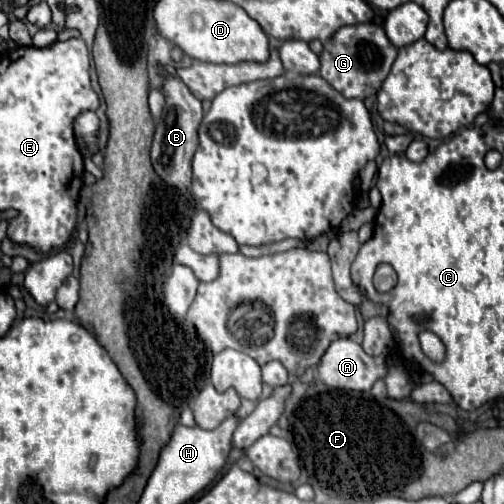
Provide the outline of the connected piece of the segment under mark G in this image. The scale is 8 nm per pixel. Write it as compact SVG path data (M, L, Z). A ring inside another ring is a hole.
M357 23L357 25L345 25L341 27L335 35L331 35L323 43L323 53L319 55L321 61L321 77L333 85L343 97L355 97L355 99L367 99L373 97L379 91L379 85L383 85L383 79L391 71L391 65L397 57L397 47L391 45L391 41L385 35L385 29L375 25L375 23ZM373 43L379 51L379 67L369 69L365 67L367 55L365 55L365 45Z

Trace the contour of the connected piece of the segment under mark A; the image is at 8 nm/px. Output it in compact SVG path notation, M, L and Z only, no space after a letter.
M337 339L327 347L327 353L323 353L319 365L315 367L315 379L319 383L325 383L329 387L337 387L337 389L347 389L347 391L369 391L373 387L373 383L379 377L385 377L389 367L389 361L385 355L381 357L371 357L367 355L361 345L357 345L351 339Z

